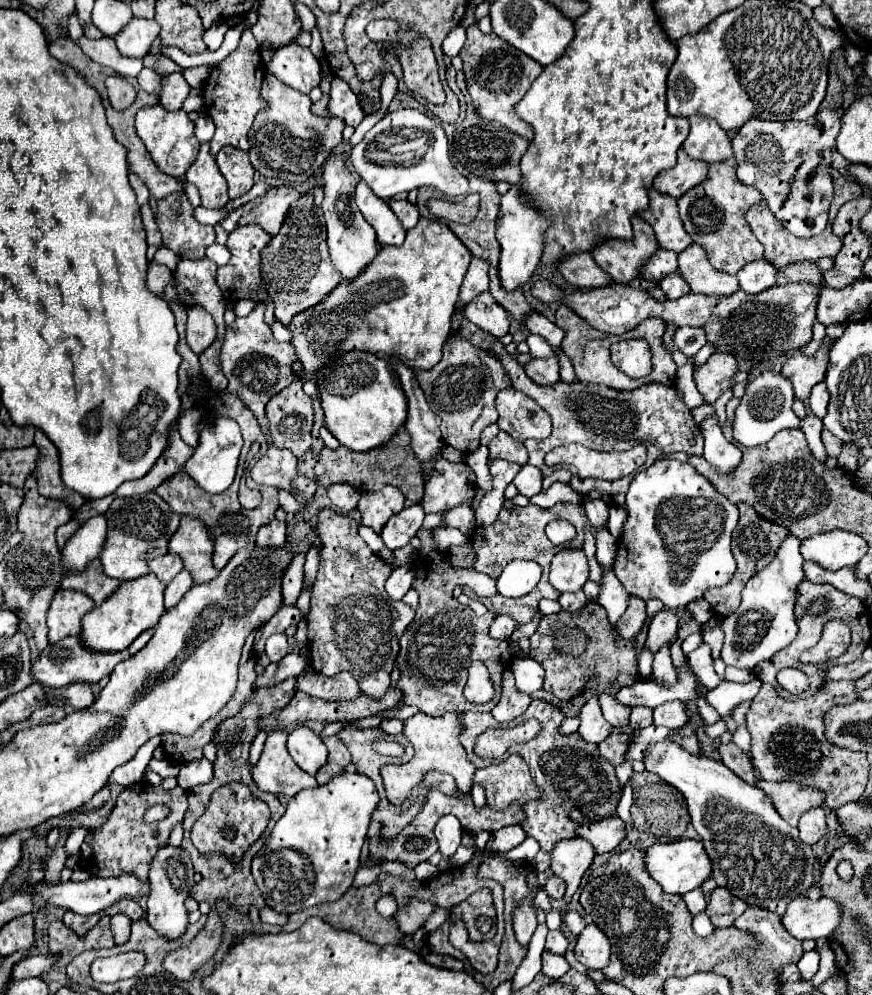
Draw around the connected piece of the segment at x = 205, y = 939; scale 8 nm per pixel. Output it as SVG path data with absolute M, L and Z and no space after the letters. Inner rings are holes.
M215 911L209 913L207 923L197 933L197 937L191 939L189 945L169 951L163 959L163 967L177 979L191 979L193 971L197 971L203 963L207 963L213 957L221 941L221 929L223 929L223 923L219 915Z

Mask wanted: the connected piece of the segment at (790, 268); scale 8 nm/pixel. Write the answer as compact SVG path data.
M797 261L797 263L785 265L781 269L781 273L791 283L811 283L811 285L819 285L823 281L821 269L817 267L817 263L811 263L811 261Z

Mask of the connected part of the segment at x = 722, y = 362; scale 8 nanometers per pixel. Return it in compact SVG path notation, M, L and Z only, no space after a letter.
M713 353L705 365L701 365L693 381L697 385L697 391L703 395L705 403L713 403L723 389L729 389L731 377L737 371L737 361L729 353Z

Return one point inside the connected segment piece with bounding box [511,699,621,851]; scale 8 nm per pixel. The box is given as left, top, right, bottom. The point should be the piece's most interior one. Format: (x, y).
(569, 773)

